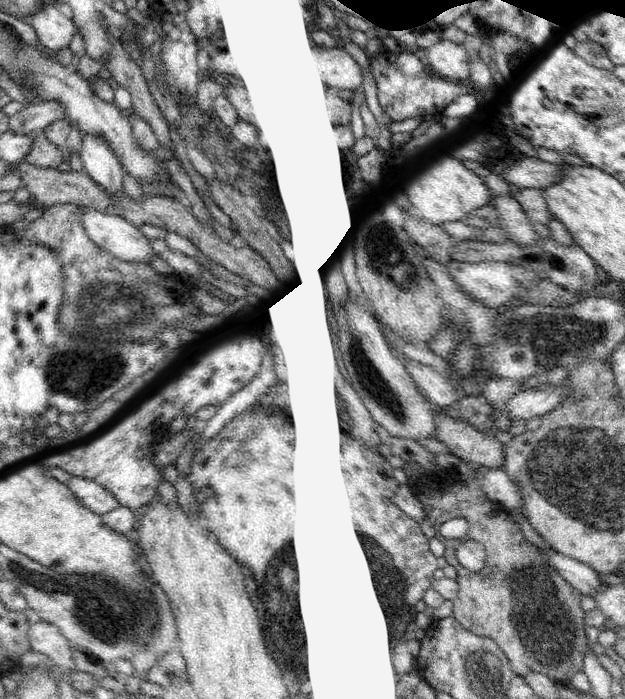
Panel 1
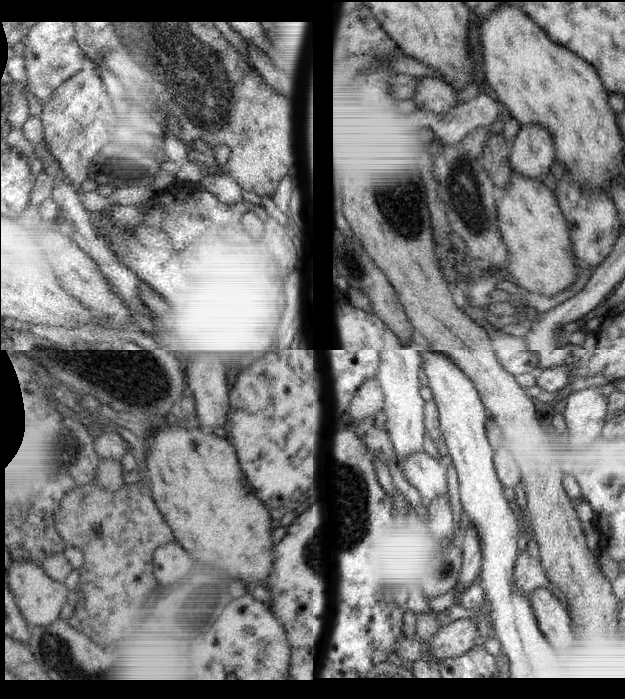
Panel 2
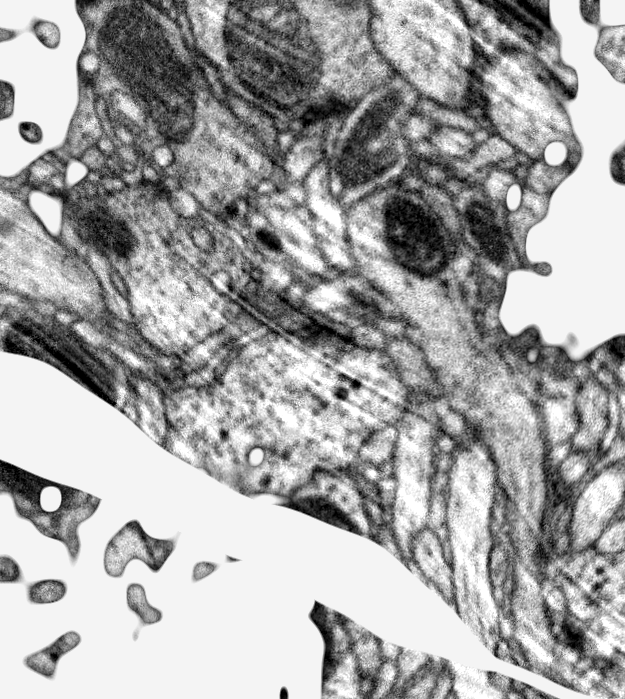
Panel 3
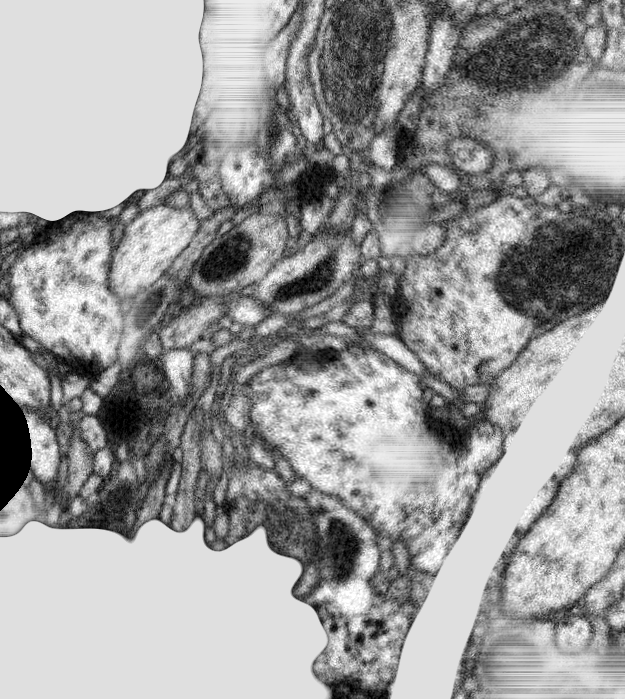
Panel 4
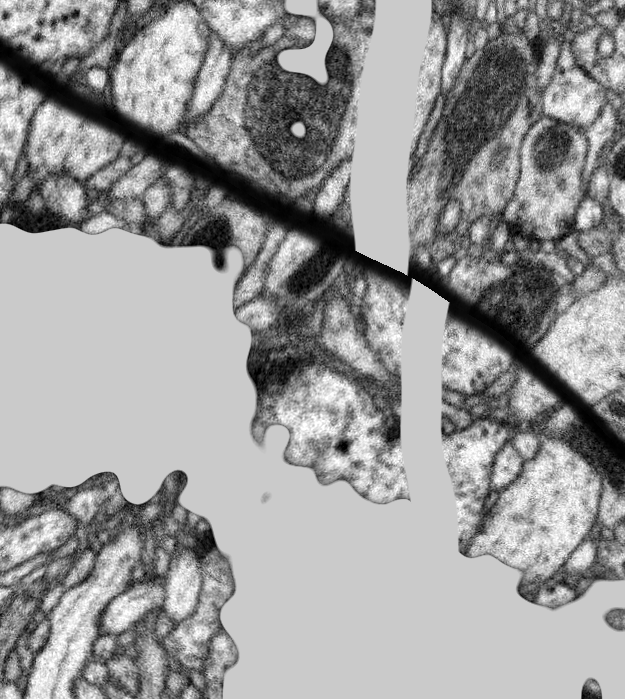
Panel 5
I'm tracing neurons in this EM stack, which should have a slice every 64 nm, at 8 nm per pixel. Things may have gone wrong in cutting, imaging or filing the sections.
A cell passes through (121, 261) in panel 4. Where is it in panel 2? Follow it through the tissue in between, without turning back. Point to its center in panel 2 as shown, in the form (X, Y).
(543, 267)

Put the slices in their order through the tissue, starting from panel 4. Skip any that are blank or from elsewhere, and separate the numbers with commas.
4, 1, 5, 3, 2

